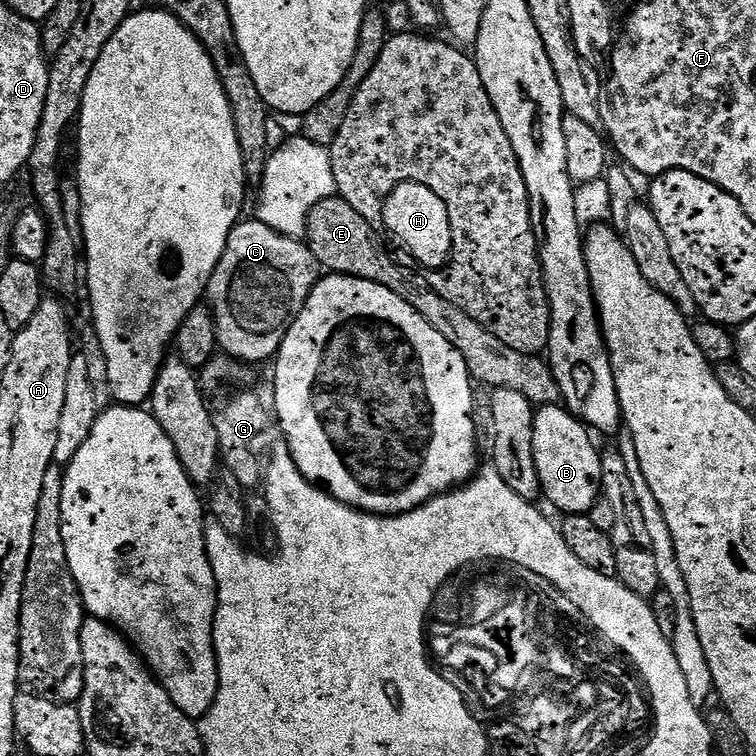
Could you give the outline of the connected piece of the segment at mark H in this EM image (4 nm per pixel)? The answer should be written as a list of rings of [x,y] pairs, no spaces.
[[[400,183],[383,204],[383,227],[396,236],[428,272],[440,271],[451,260],[453,234],[445,202],[421,183]]]

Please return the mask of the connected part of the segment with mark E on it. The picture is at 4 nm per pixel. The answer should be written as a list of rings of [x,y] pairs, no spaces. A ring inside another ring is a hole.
[[[335,195],[320,200],[310,210],[306,243],[321,269],[337,276],[353,276],[366,282],[378,282],[378,286],[394,290],[394,294],[414,306],[414,310],[418,310],[418,314],[422,314],[422,318],[426,318],[426,322],[430,322],[430,326],[434,326],[434,330],[438,330],[438,334],[442,334],[446,342],[450,342],[450,346],[462,354],[468,372],[477,385],[485,384],[488,390],[518,390],[518,394],[525,396],[533,406],[561,403],[558,384],[543,355],[527,356],[518,350],[510,350],[506,342],[498,342],[498,338],[474,322],[470,314],[446,302],[446,298],[442,298],[429,286],[427,279],[415,280],[410,273],[403,272],[384,249],[376,231],[373,224],[366,222],[366,218],[362,218],[362,214],[350,206],[350,202]]]

